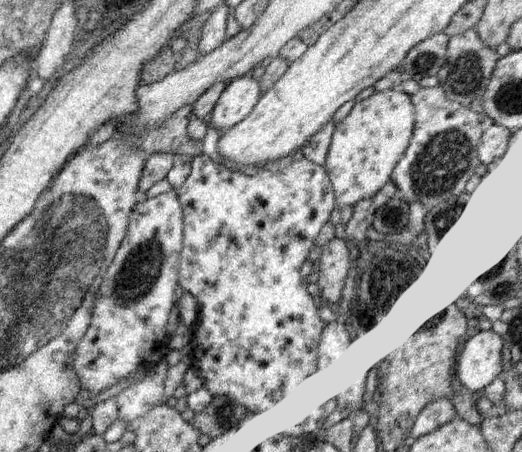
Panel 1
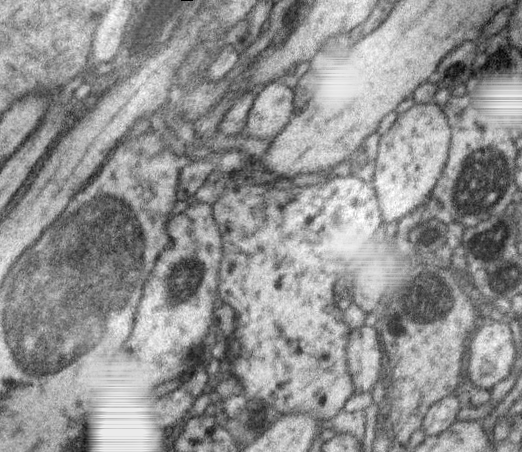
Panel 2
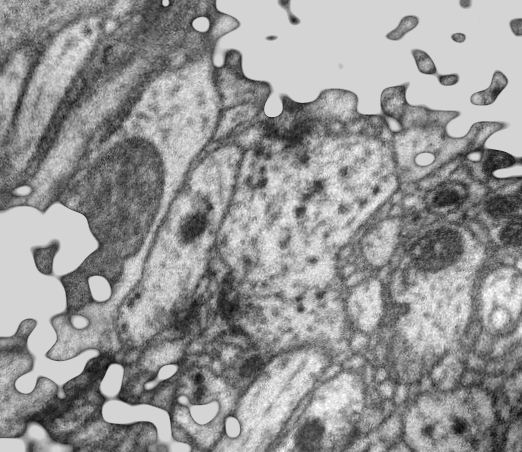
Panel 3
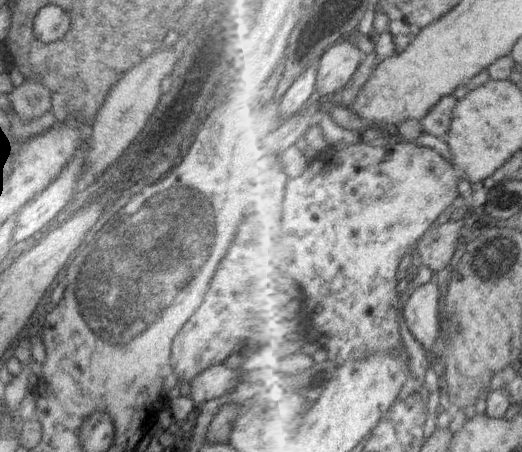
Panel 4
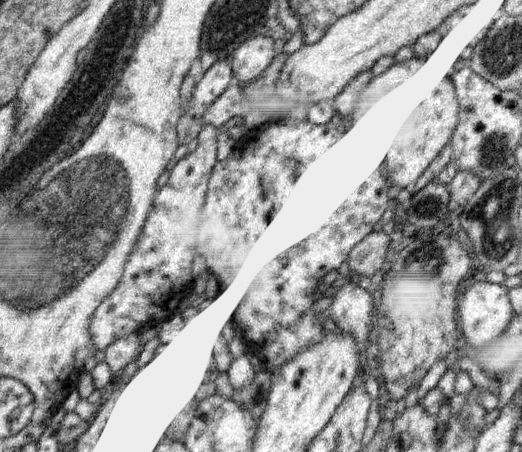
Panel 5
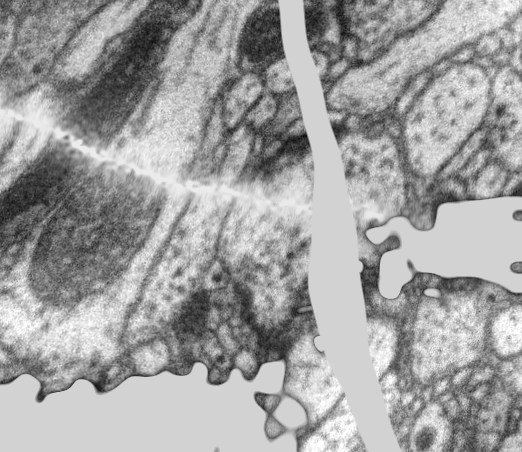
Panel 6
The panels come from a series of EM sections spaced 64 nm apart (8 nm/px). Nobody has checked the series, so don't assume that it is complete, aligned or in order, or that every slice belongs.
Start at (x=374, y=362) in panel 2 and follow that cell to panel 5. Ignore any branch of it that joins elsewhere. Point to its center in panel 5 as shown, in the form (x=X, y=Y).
(x=352, y=309)

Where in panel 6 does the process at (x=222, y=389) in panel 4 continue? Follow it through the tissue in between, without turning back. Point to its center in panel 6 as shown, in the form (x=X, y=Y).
(x=151, y=362)

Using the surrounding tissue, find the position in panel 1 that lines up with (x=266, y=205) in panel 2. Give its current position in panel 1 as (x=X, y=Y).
(x=225, y=186)

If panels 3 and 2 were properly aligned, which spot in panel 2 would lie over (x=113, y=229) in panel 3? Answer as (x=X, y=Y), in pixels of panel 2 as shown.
(x=91, y=279)

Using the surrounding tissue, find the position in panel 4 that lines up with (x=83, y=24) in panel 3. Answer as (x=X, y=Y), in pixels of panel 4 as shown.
(x=138, y=80)

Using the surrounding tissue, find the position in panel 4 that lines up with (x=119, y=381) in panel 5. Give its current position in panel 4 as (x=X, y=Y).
(x=204, y=411)

